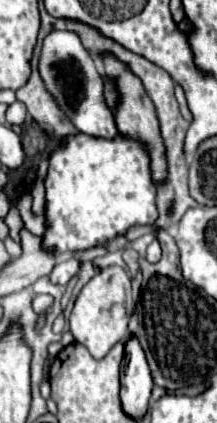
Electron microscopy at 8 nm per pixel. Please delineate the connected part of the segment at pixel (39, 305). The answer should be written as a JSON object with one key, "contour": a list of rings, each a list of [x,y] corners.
{"contour":[[[39,294],[39,296],[35,296],[35,300],[33,300],[33,310],[35,310],[37,314],[43,314],[43,312],[47,312],[47,310],[51,308],[51,304],[53,304],[53,296],[49,296],[49,294]]]}

